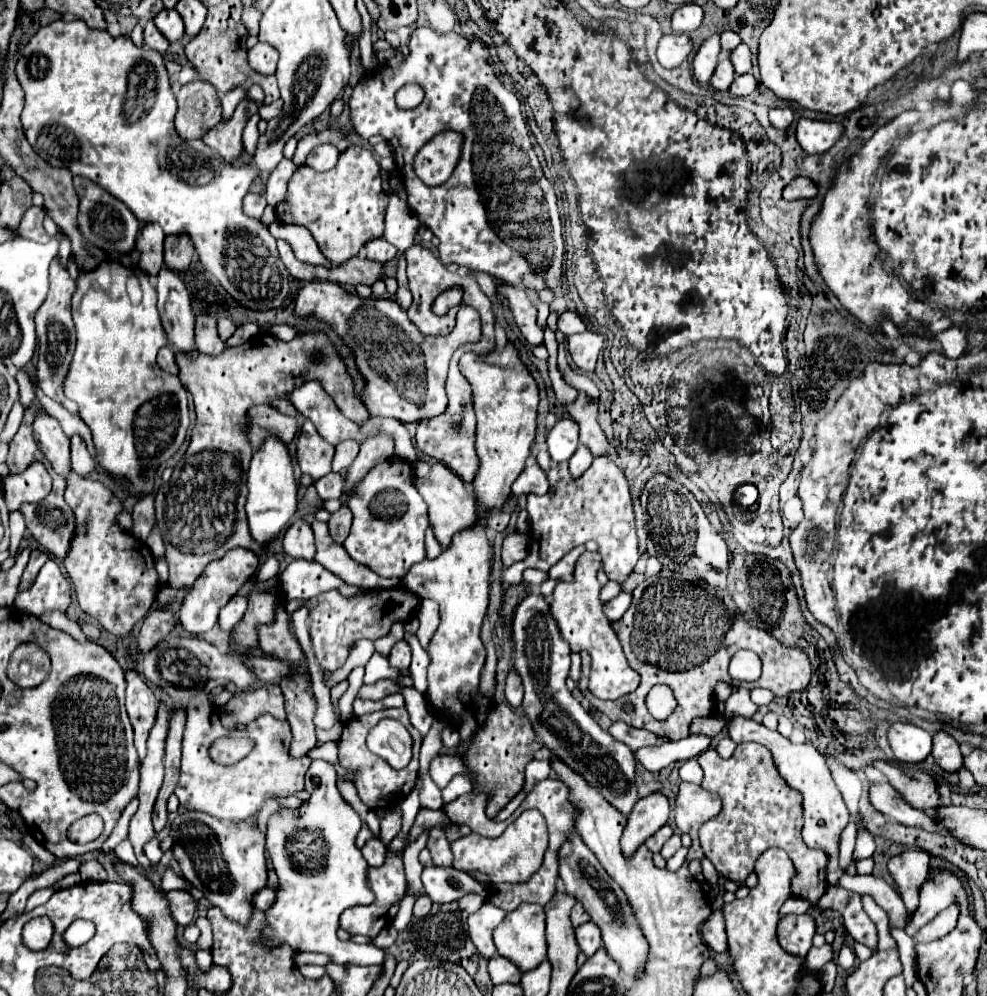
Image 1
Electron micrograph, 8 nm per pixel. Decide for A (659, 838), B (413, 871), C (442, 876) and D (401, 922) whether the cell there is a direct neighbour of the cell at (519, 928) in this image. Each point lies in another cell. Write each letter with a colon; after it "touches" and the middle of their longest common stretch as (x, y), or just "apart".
A: apart
B: apart
C: apart
D: apart

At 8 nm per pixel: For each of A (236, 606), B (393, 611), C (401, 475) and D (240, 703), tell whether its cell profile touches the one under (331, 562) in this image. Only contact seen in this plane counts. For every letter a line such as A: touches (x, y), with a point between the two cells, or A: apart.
A: apart
B: touches (385, 589)
C: touches (367, 566)
D: apart

